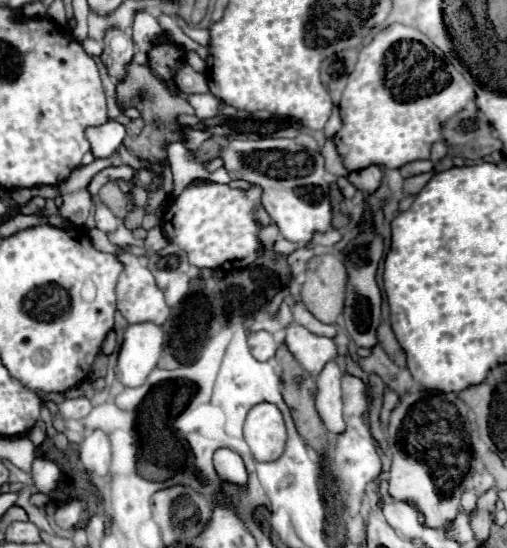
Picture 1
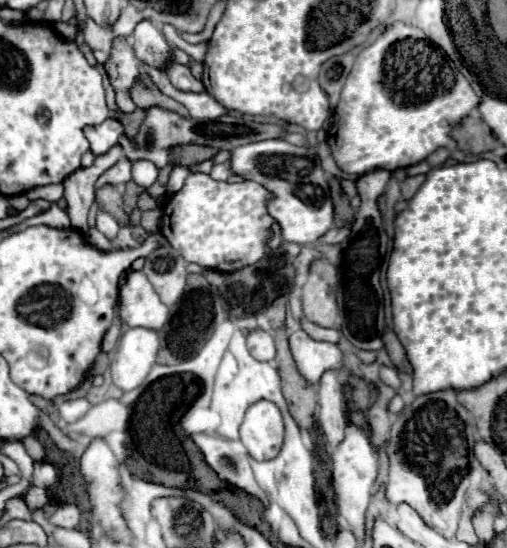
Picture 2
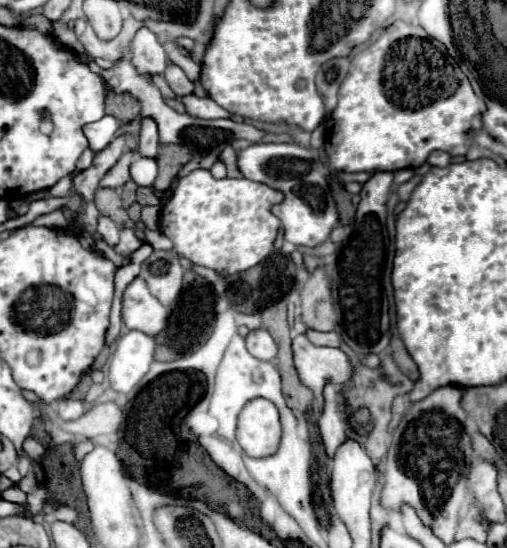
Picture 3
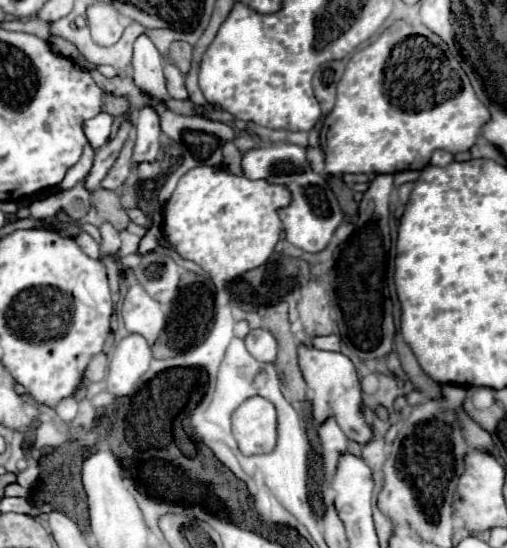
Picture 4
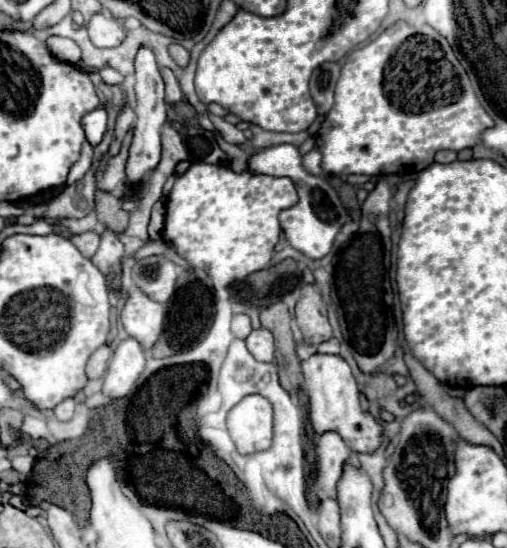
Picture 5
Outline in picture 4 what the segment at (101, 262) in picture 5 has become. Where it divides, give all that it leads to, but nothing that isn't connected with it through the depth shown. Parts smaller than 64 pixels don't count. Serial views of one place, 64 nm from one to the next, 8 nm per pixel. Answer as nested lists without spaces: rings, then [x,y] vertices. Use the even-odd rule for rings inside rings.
[[[104,222],[104,224],[100,226],[100,234],[102,234],[102,248],[100,248],[100,254],[102,254],[102,256],[116,254],[118,248],[120,248],[118,230],[116,230],[110,222]]]

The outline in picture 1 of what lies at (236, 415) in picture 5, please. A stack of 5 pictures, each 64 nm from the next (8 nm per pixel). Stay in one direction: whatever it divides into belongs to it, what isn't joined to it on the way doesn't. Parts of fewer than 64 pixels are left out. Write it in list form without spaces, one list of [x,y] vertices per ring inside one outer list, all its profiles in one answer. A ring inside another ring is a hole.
[[[256,404],[244,424],[244,440],[258,462],[278,460],[286,446],[286,426],[274,404]]]

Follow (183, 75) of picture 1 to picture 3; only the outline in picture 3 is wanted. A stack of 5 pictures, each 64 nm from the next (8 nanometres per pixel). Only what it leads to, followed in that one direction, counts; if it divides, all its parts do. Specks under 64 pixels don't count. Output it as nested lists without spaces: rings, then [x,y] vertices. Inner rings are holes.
[[[166,76],[166,80],[168,80],[170,88],[180,96],[194,92],[194,82],[188,76]]]

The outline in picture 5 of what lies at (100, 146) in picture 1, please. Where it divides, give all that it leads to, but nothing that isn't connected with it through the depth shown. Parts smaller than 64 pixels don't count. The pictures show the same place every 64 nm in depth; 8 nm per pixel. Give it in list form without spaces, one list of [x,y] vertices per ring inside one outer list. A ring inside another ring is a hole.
[[[96,108],[92,112],[88,112],[82,118],[82,126],[86,132],[86,138],[92,146],[98,146],[106,134],[106,126],[108,126],[108,114],[104,108]]]

